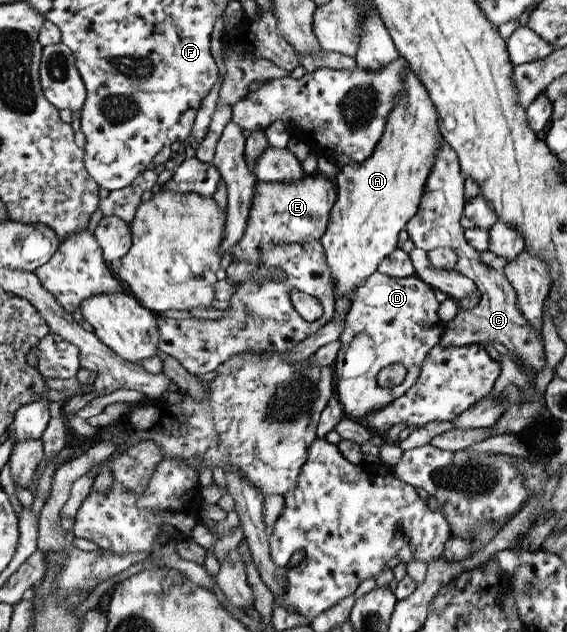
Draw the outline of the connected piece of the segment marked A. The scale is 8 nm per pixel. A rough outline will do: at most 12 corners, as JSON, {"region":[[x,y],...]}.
{"region":[[409,67],[373,156],[338,168],[335,297],[399,247],[442,147]]}

